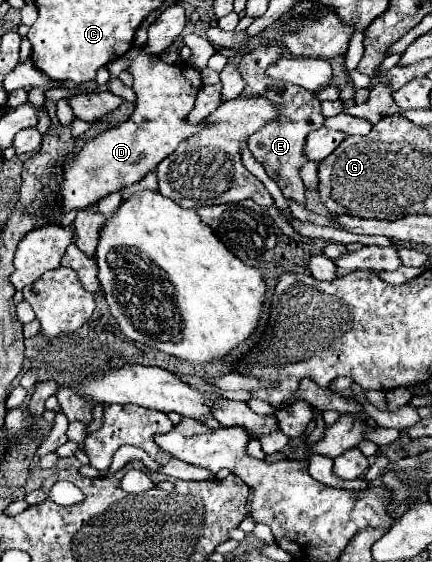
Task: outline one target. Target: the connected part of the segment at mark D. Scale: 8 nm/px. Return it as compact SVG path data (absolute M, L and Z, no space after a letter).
M136 45L126 53L126 59L130 61L128 71L134 77L132 89L138 95L136 109L126 123L88 141L80 155L64 169L64 181L60 185L64 209L86 209L108 193L140 181L148 171L154 171L184 137L202 129L202 125L186 121L202 87L202 77L196 69L186 63L168 65Z

